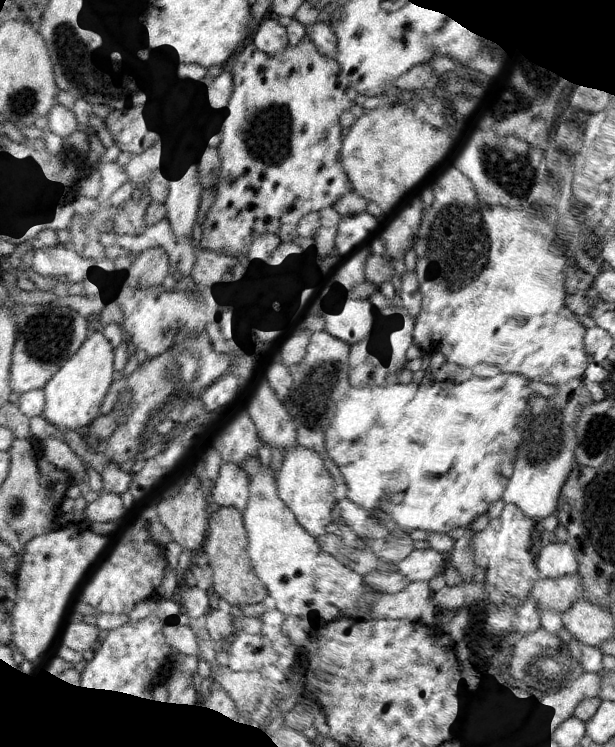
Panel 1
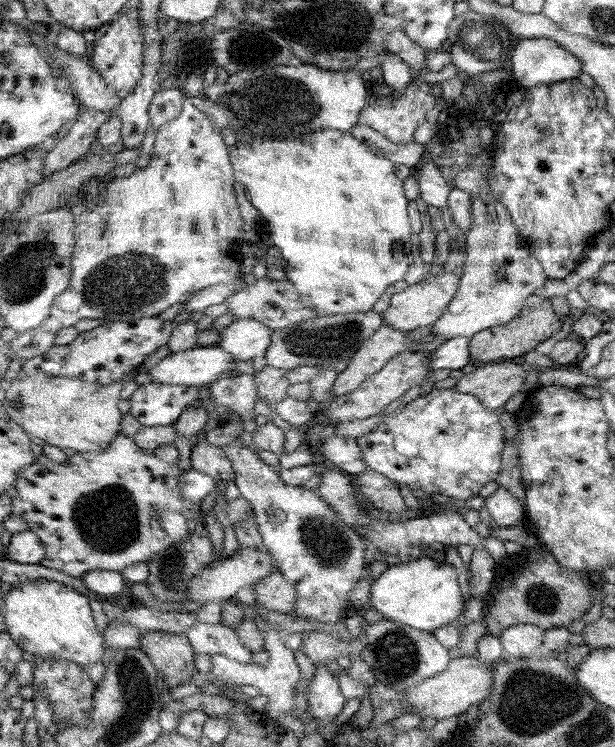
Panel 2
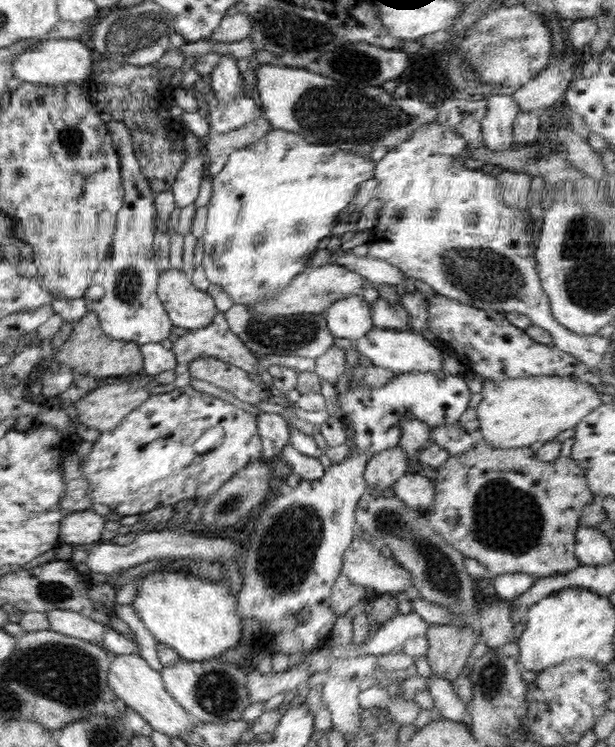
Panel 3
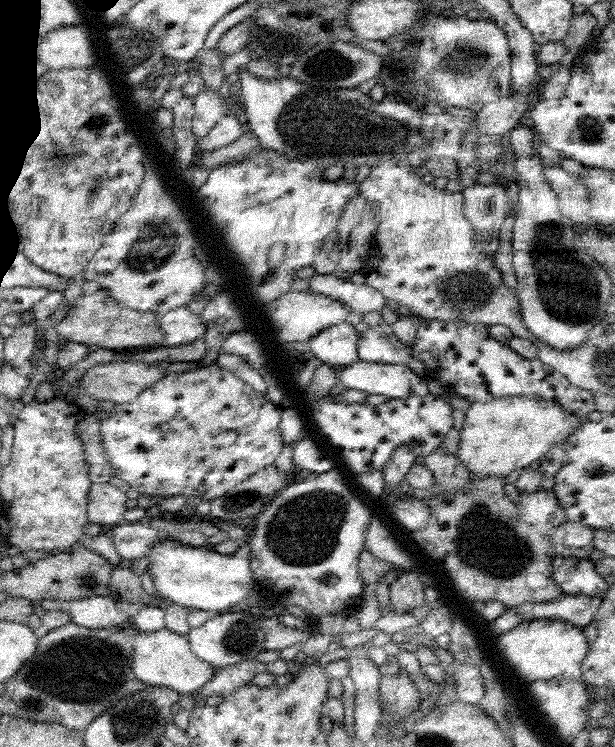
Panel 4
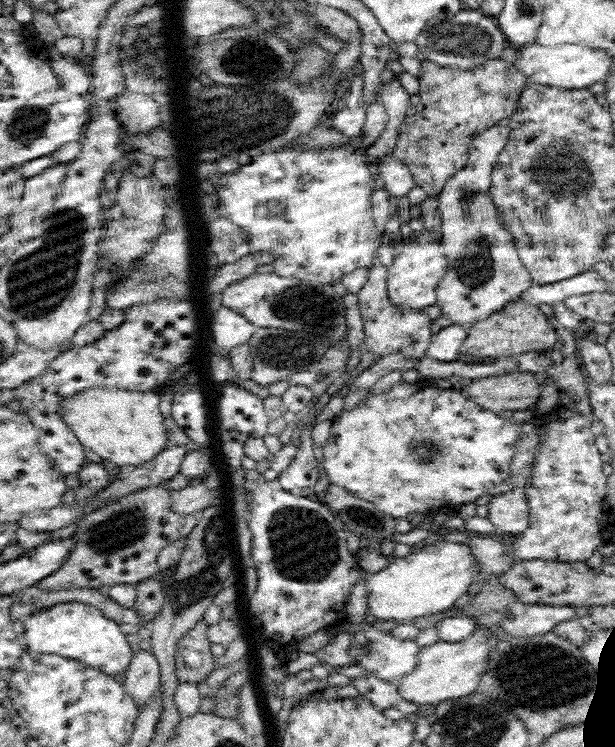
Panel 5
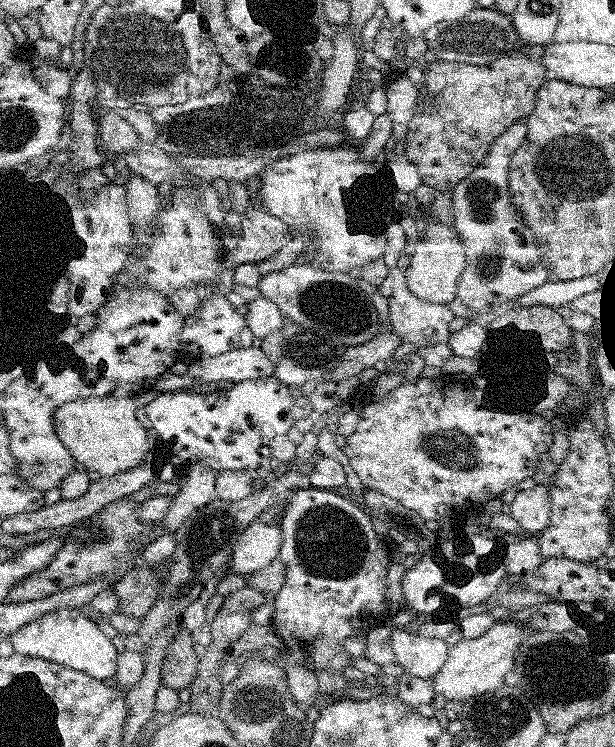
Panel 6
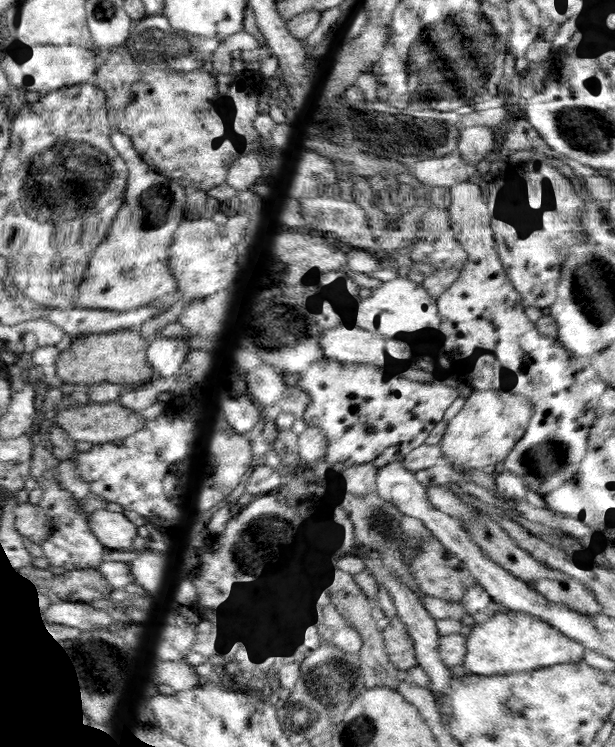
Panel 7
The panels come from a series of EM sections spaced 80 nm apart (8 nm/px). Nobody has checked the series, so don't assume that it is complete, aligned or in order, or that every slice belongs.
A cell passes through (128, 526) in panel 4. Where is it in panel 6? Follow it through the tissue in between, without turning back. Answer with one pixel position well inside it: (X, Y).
(524, 557)

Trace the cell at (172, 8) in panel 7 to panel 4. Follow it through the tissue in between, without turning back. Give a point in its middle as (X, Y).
(181, 8)

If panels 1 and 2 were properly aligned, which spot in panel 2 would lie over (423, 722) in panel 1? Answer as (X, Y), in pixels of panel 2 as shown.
(570, 111)

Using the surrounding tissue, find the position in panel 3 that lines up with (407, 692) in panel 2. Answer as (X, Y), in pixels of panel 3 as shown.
(212, 729)

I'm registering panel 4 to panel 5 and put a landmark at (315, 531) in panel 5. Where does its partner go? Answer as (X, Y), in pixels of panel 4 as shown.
(289, 516)

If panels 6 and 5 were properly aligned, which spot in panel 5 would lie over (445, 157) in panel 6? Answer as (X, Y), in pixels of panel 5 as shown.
(433, 159)

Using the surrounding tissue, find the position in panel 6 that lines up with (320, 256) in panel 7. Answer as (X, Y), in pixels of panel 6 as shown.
(278, 279)

